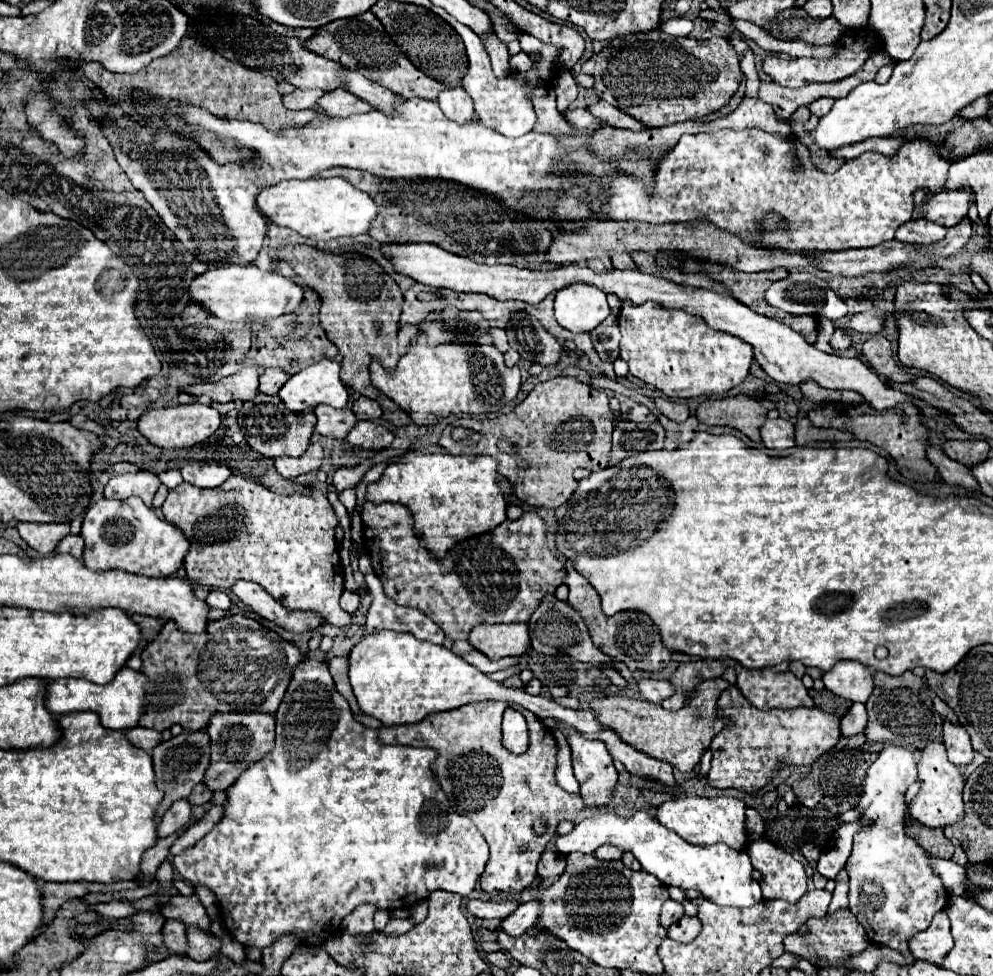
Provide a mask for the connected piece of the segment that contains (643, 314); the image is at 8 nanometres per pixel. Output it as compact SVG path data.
M622 304L618 316L622 342L620 342L620 358L628 362L630 374L638 380L662 390L670 398L696 398L704 394L724 394L734 386L742 384L748 376L752 364L752 346L736 340L734 336L726 336L724 332L716 332L704 324L704 320L696 316L688 316L682 310L664 310L656 308L656 304L644 304L644 308L632 308L630 304Z

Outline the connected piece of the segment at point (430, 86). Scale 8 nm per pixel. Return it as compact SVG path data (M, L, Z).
M360 14L356 18L344 18L330 22L314 32L312 38L304 42L304 48L320 54L328 60L334 60L342 64L348 70L356 70L364 74L368 80L376 84L384 84L384 88L400 94L402 98L424 98L424 100L436 100L438 94L446 88L442 82L436 82L428 76L424 76L392 42L392 38L386 34L382 22L372 14Z

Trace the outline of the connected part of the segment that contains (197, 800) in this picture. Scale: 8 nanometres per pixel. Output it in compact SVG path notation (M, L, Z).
M200 782L194 786L192 794L188 796L188 802L190 804L206 804L206 802L210 802L210 798L212 798L212 792L206 788L206 784Z

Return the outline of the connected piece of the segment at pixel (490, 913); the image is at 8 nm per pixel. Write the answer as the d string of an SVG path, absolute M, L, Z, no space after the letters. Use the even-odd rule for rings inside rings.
M470 900L466 904L466 910L476 918L504 918L512 914L518 908L518 902L482 902L482 900Z

